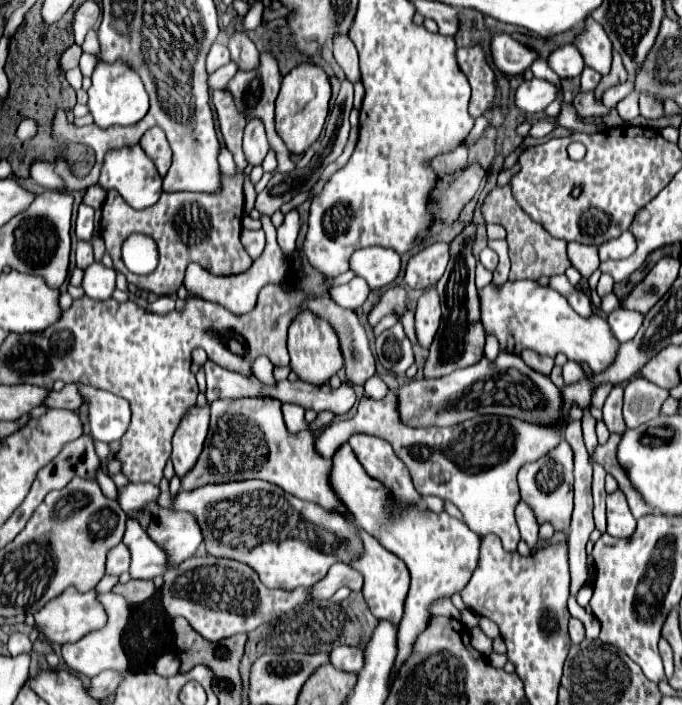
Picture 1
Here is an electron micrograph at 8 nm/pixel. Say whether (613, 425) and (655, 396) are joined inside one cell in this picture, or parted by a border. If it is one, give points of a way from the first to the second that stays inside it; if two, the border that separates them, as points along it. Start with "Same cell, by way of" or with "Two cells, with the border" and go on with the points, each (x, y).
Two cells, with the border (625, 384), (623, 393), (622, 416), (624, 422), (626, 423), (627, 429)

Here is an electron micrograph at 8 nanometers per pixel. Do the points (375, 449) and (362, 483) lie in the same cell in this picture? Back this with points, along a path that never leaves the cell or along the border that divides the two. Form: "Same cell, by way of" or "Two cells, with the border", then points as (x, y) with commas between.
Two cells, with the border (348, 444), (352, 447), (356, 458), (365, 468), (365, 471), (372, 478), (377, 478), (390, 489)

